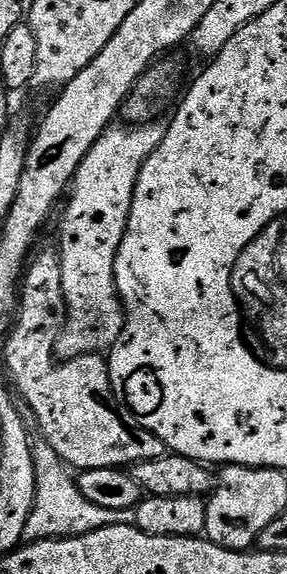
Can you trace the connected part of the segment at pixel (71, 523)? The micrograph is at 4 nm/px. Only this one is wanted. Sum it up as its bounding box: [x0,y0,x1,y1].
[25,438,136,541]

